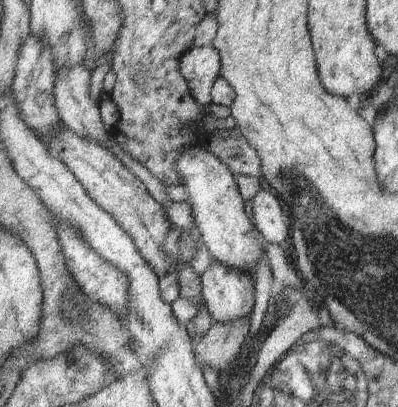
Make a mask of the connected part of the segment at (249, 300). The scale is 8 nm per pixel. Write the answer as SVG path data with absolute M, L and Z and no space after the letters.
M213 258L201 276L208 312L218 323L247 319L255 306L255 284L251 273L231 268Z

